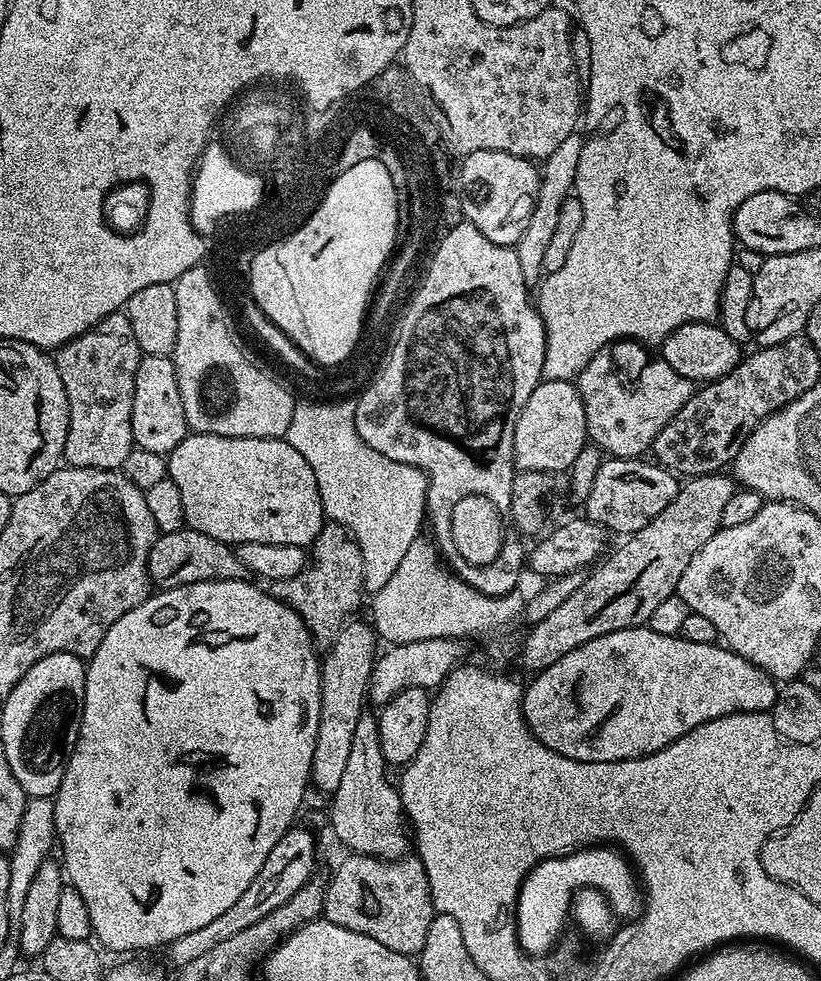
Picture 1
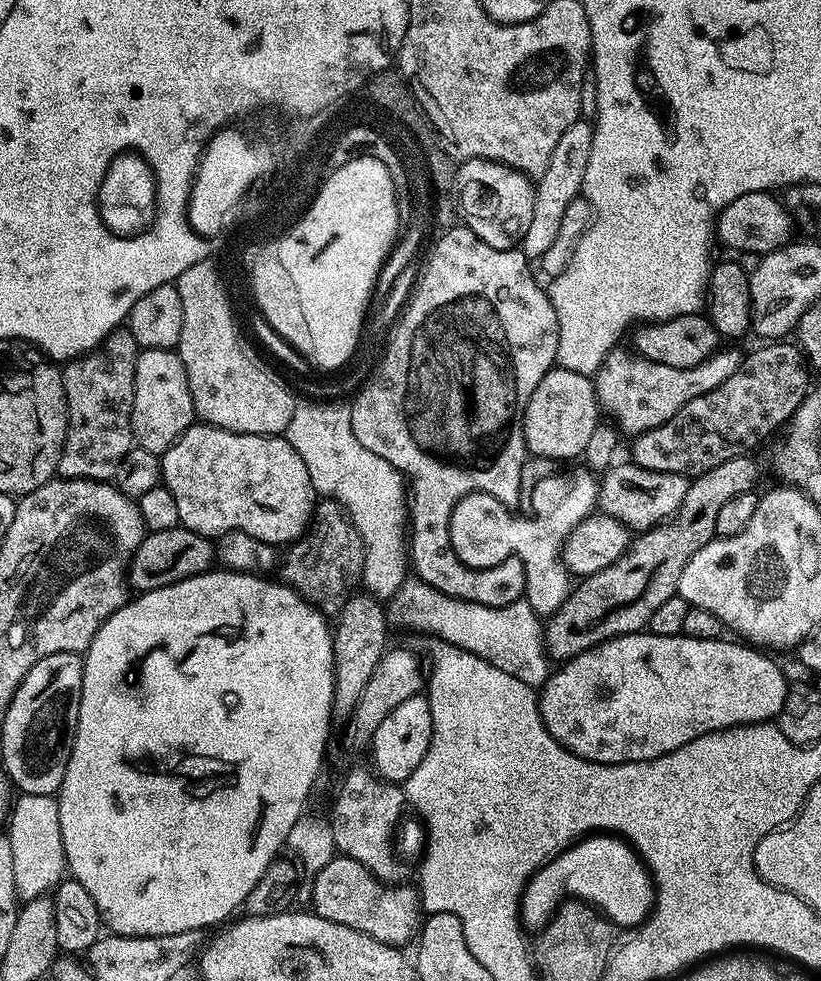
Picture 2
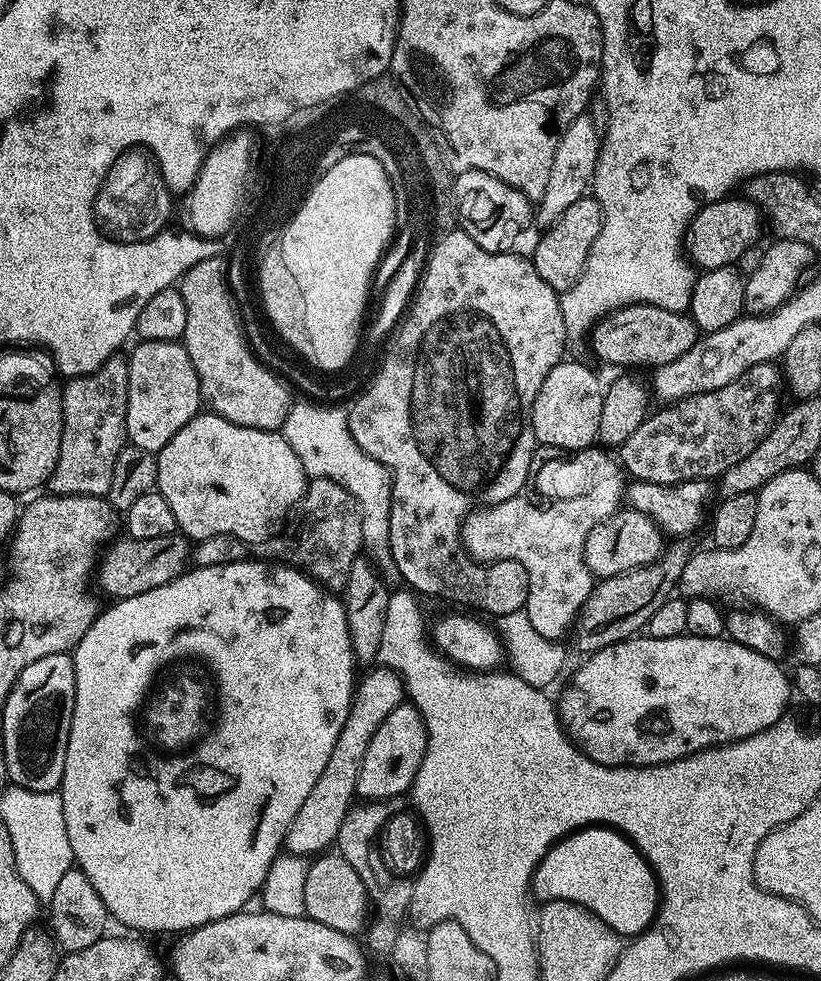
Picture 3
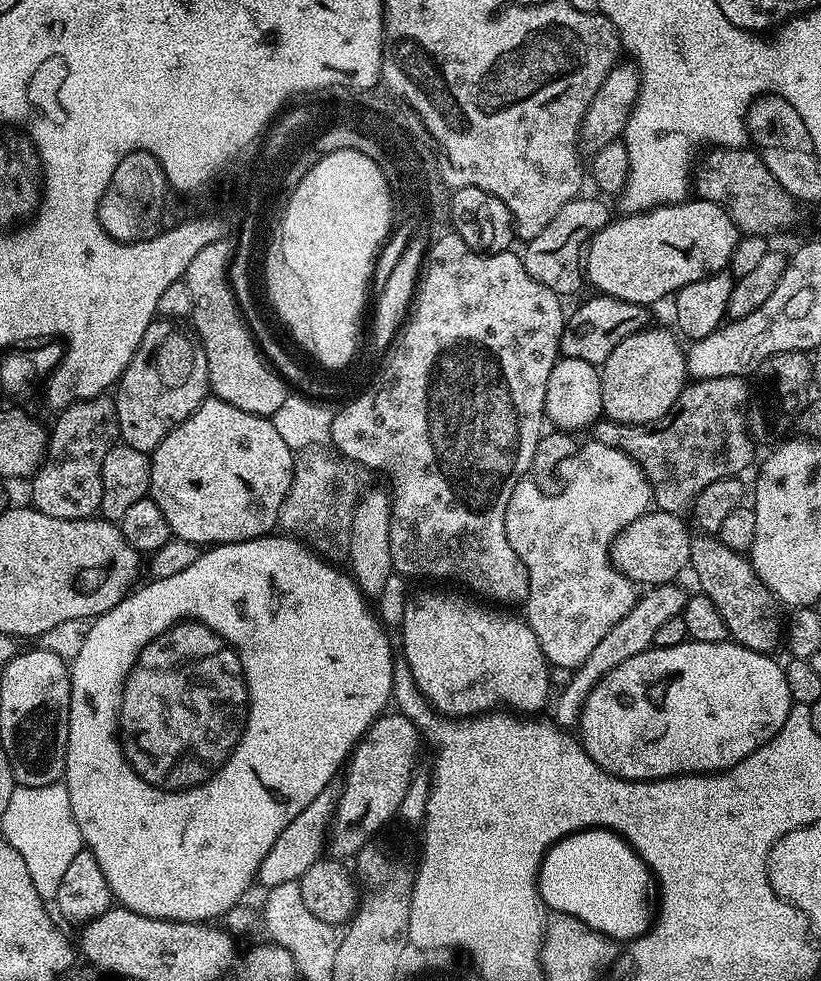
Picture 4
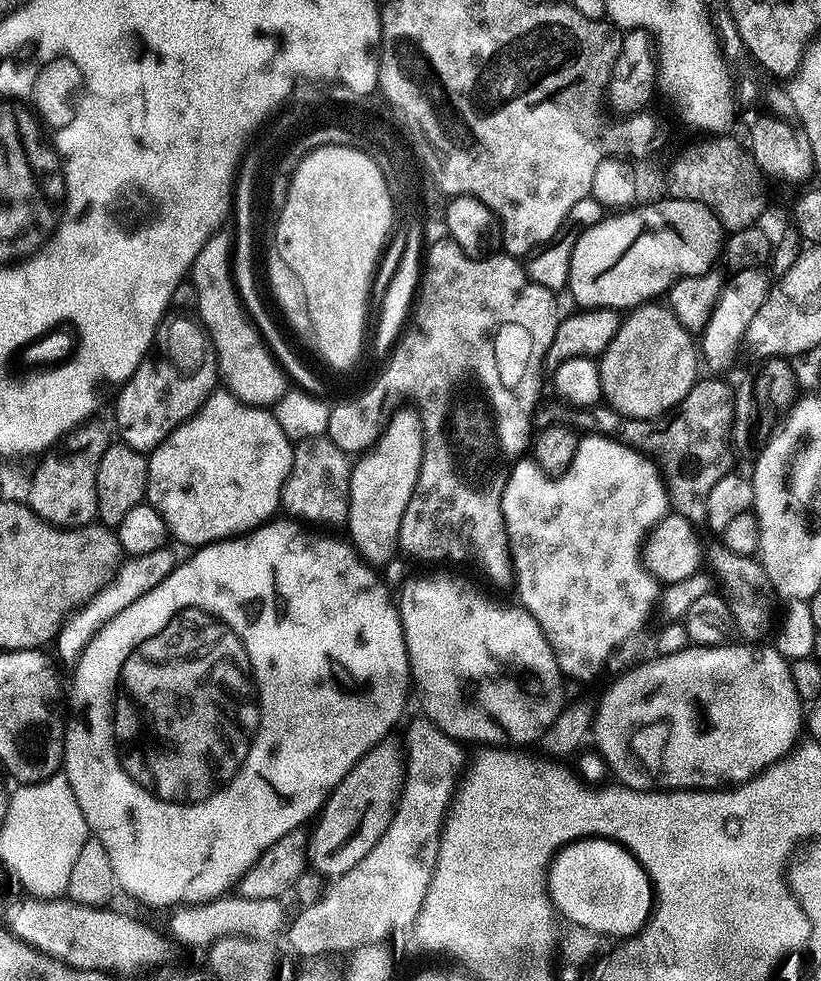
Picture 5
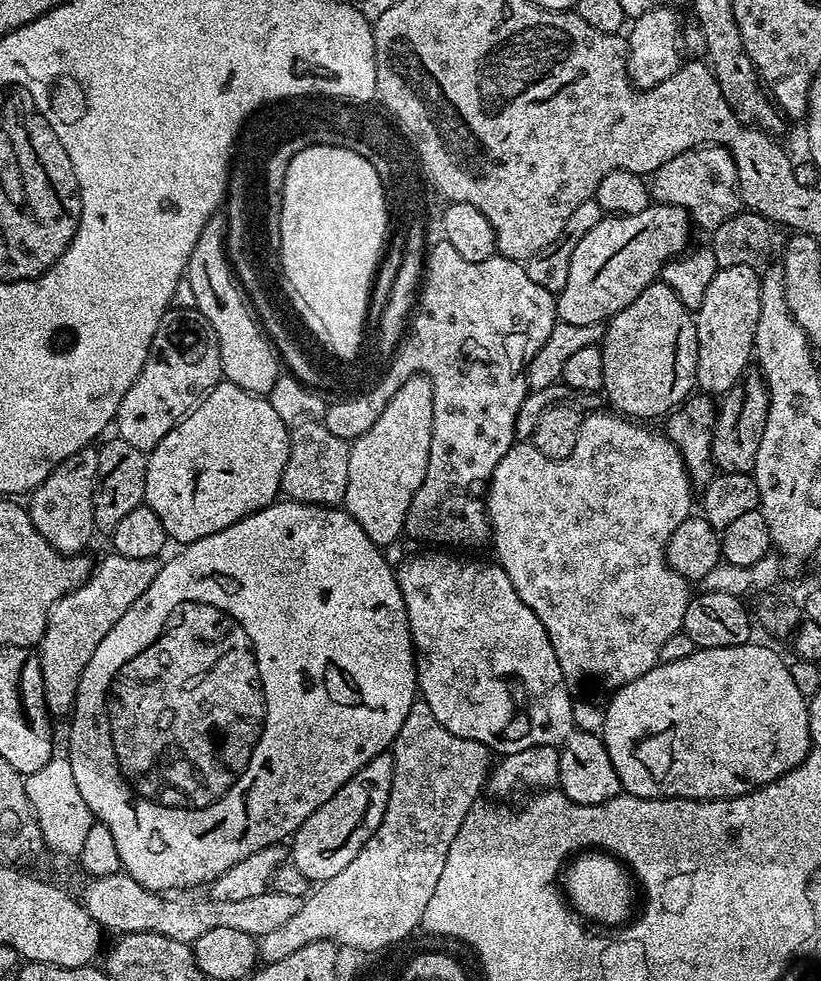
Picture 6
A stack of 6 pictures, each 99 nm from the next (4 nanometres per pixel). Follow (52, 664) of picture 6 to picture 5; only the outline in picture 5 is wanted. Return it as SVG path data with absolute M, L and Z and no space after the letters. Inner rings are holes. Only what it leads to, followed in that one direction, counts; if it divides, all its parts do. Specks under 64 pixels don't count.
M165 546L153 550L150 554L125 559L114 579L91 602L85 604L83 608L76 609L65 619L54 641L54 648L60 651L61 658L69 660L69 662L75 661L84 651L84 647L96 637L100 627L106 621L113 620L118 613L126 610L126 606L130 606L130 602L142 598L142 594L154 590L154 586L158 586L158 582L162 582L162 578L166 578L175 570L177 563L178 555L176 556L172 546Z

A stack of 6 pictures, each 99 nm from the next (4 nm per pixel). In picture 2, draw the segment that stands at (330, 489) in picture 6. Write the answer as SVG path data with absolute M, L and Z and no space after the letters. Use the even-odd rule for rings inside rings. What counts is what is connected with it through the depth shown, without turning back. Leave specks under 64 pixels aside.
M333 498L321 499L312 509L308 529L291 541L286 551L288 553L285 556L283 553L282 556L283 583L289 588L295 588L321 612L339 613L348 597L353 595L354 589L361 583L364 570L364 543L343 504Z

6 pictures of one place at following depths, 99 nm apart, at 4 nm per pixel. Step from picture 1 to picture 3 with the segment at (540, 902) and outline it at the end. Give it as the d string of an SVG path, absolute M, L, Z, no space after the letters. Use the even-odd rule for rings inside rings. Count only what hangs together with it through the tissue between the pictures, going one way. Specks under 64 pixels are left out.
M589 826L577 830L553 844L552 849L545 854L544 861L537 866L532 886L535 895L541 896L541 901L564 899L580 904L596 913L624 938L639 936L655 920L658 911L658 880L649 868L648 861L637 852L631 840L607 826Z

